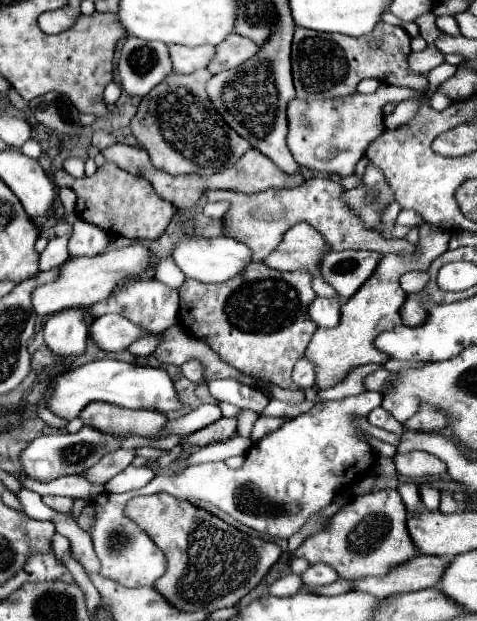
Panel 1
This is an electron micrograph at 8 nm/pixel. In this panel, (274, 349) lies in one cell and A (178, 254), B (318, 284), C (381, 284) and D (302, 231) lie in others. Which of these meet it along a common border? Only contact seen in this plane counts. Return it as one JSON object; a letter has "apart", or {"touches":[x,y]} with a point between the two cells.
{"A":{"touches":[219,282]},"B":{"touches":[312,287]},"C":{"touches":[310,340]},"D":{"touches":[286,270]}}

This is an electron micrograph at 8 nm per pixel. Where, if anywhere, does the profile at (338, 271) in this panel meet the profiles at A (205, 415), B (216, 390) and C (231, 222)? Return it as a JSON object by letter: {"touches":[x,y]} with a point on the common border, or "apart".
{"A":"apart","B":"apart","C":{"touches":[357,249]}}

